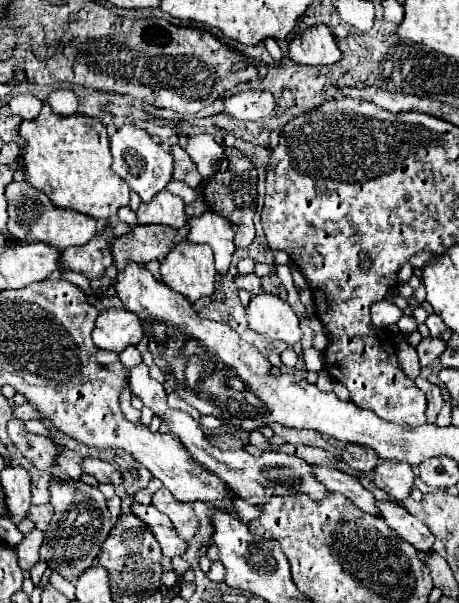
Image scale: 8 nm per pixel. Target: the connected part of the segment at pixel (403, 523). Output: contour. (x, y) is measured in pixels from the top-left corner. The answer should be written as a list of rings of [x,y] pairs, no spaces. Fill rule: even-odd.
[[[379,503],[379,509],[383,509],[383,519],[391,529],[395,529],[407,543],[411,543],[417,551],[421,553],[431,553],[433,551],[433,533],[409,511],[395,503]]]

